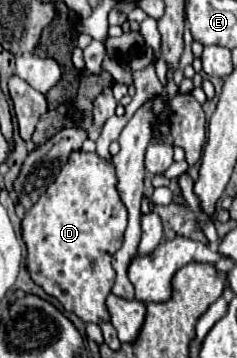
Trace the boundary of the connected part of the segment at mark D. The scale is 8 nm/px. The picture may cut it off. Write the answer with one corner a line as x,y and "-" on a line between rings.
74,152
66,166
62,166
56,180
48,186
46,194
26,212
22,220
22,238
28,248
28,272
32,280
44,288
46,294
60,300
60,304
74,312
84,322
102,324
110,320
106,308
106,296
114,284
114,270
110,258
118,246
122,246
122,234
126,230
126,208
118,198
114,186
114,166
98,158
94,152

